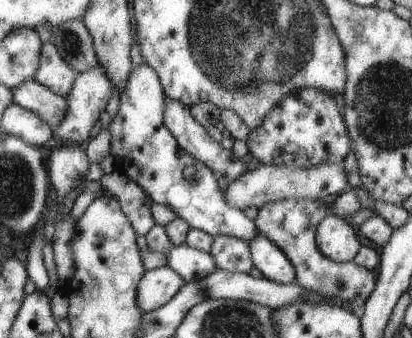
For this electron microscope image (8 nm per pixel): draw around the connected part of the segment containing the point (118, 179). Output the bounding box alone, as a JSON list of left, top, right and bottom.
[97,170,154,236]

